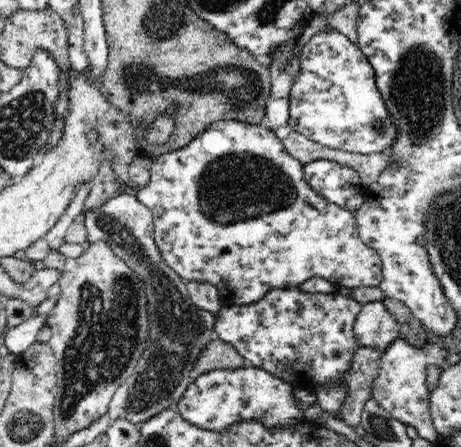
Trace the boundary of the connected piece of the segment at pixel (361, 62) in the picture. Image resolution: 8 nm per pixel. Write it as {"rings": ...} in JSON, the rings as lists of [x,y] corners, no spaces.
{"rings":[[[326,27],[303,46],[300,63],[301,73],[290,90],[290,128],[334,150],[358,154],[389,151],[396,142],[396,128],[377,88],[374,68],[358,45],[334,27]]]}

